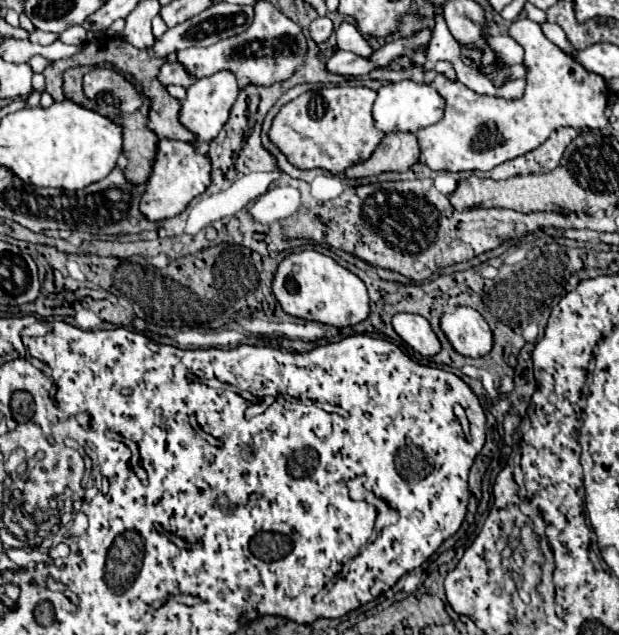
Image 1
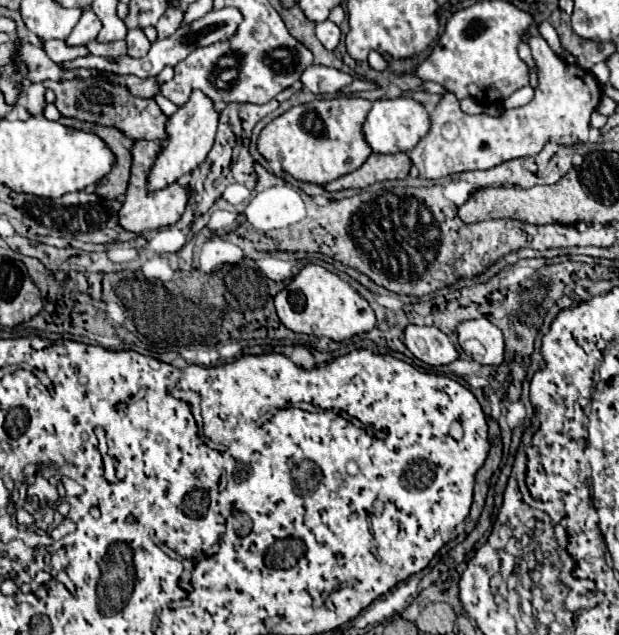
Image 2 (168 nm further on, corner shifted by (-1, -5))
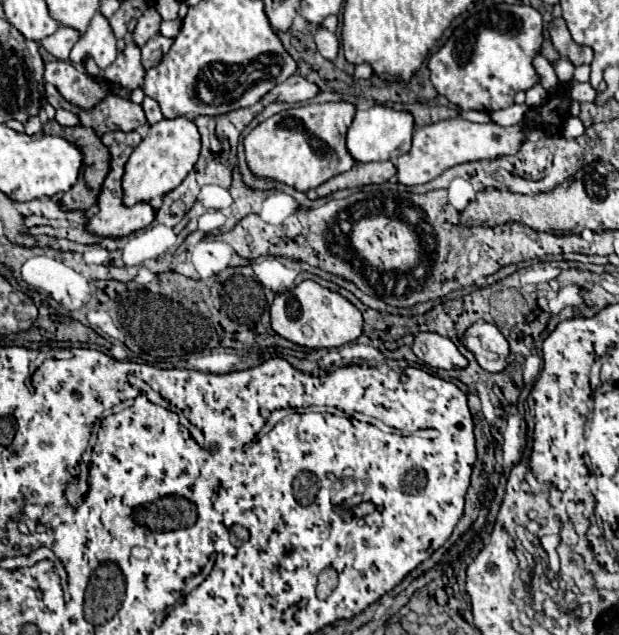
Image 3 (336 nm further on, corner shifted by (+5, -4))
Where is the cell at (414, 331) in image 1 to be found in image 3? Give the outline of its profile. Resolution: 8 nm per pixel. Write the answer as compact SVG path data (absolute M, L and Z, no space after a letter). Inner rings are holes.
M420 331L414 335L412 351L420 361L434 369L462 369L468 363L448 337L430 331Z

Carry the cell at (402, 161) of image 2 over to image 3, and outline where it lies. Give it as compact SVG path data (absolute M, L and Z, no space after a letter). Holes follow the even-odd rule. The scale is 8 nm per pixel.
M378 161L378 163L354 163L354 167L346 173L340 173L326 183L318 185L316 189L310 189L306 195L310 199L326 197L338 189L348 189L348 187L362 187L370 183L384 183L396 175L396 167L392 161Z

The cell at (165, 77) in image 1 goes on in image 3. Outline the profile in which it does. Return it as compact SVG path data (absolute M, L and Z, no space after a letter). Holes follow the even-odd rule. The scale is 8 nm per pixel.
M54 59L44 63L44 79L52 83L66 101L84 111L94 109L106 95L114 93L114 83L104 79L104 75L92 77L80 73L70 61Z

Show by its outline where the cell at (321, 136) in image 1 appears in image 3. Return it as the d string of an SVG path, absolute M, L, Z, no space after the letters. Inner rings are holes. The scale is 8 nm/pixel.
M310 103L294 105L258 127L254 127L246 139L246 161L254 175L282 181L298 191L308 191L322 185L330 177L348 171L356 161L346 149L346 131L356 115L352 103Z

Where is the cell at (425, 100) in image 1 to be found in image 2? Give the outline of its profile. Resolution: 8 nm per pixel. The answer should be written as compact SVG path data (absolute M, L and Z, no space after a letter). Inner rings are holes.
M394 98L394 100L376 100L372 110L364 122L364 138L372 152L376 154L396 154L396 152L410 152L420 138L430 130L430 118L422 104L412 98Z

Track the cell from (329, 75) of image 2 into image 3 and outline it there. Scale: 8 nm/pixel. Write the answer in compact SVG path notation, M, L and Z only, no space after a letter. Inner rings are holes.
M292 75L284 83L276 85L274 93L278 95L278 101L302 103L302 101L308 101L308 99L316 97L320 93L320 87L316 83L312 83L312 81L308 81L302 75Z

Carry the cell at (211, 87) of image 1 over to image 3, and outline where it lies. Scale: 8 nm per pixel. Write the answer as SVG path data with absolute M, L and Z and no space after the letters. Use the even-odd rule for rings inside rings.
M188 117L162 119L156 125L150 125L146 139L134 149L124 167L122 177L124 205L130 207L138 201L152 201L154 197L170 193L192 171L192 167L198 161L198 155L200 155L200 133L196 123L190 121Z

